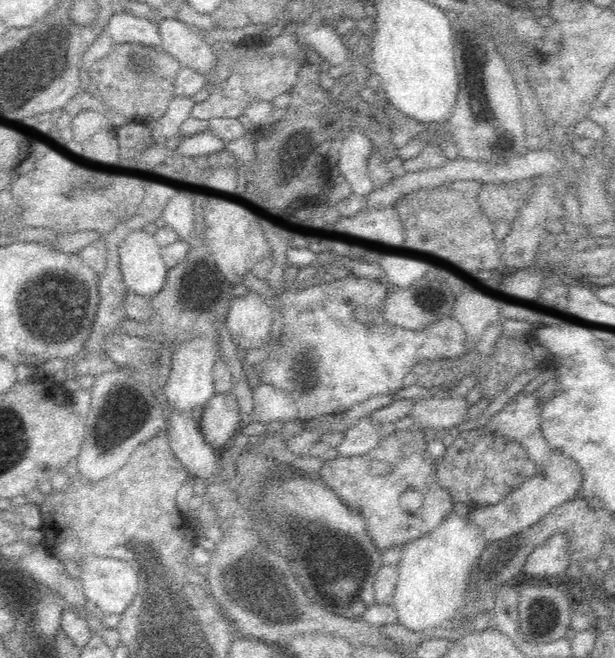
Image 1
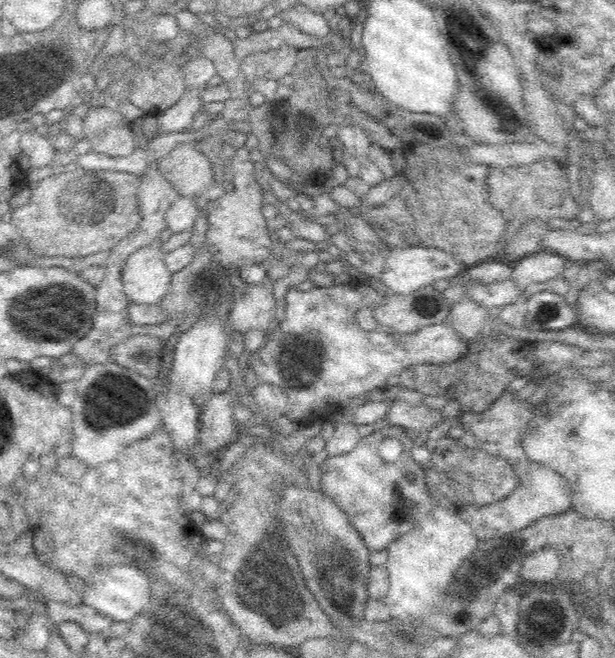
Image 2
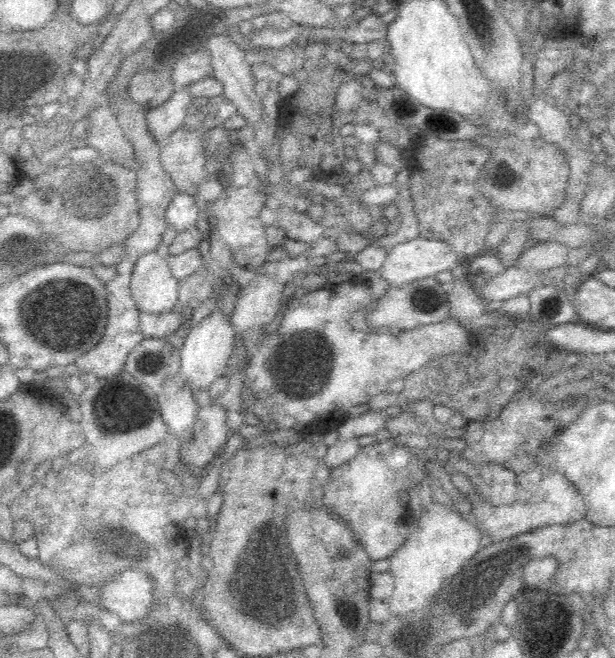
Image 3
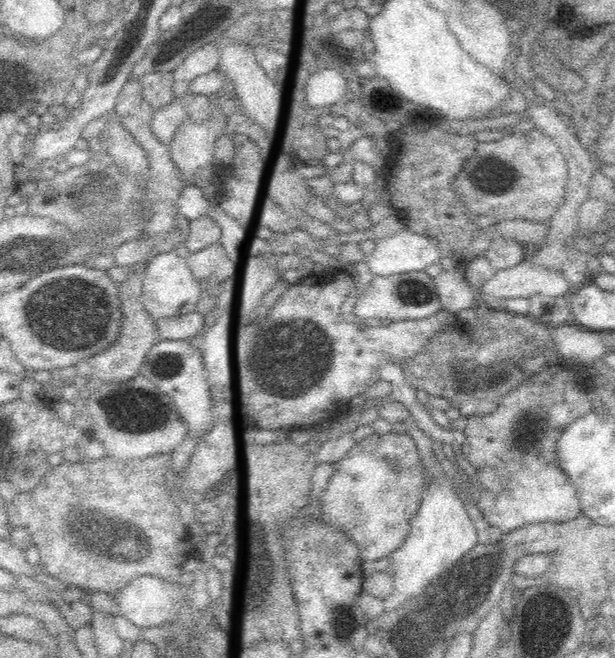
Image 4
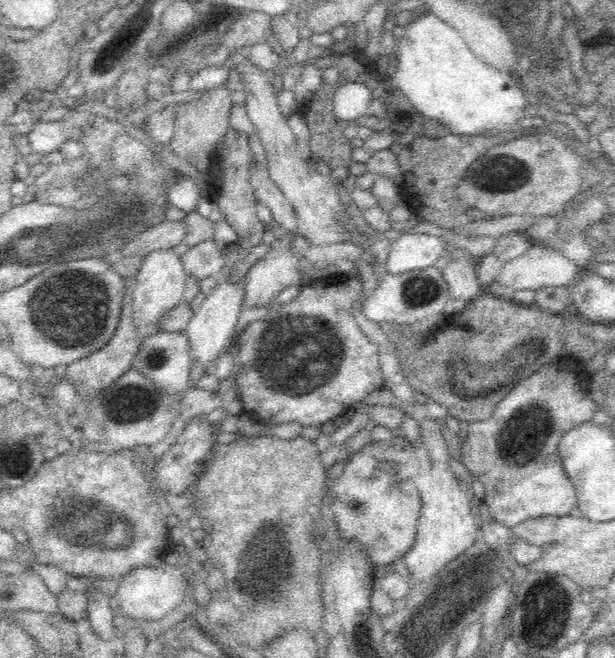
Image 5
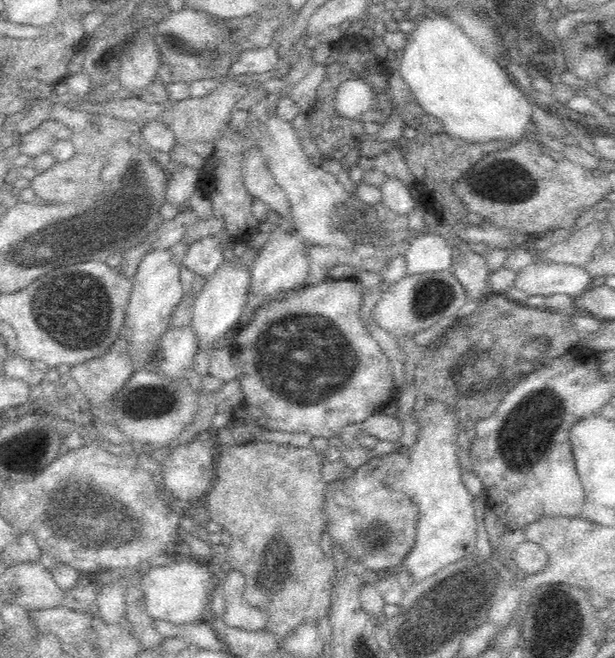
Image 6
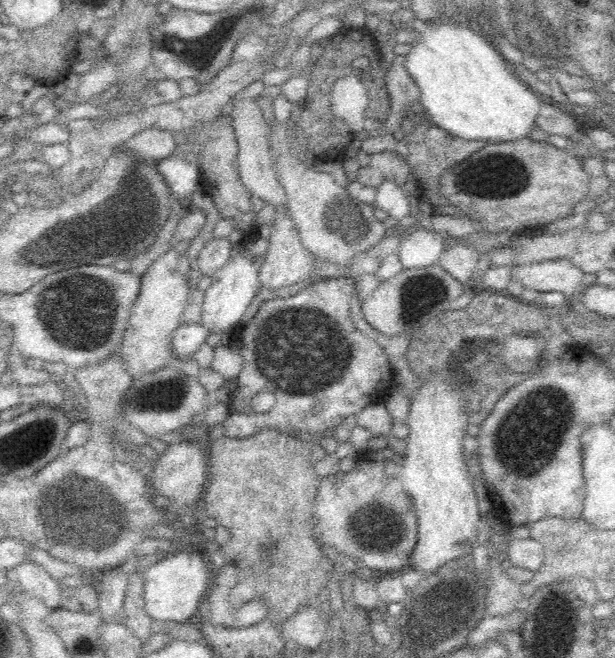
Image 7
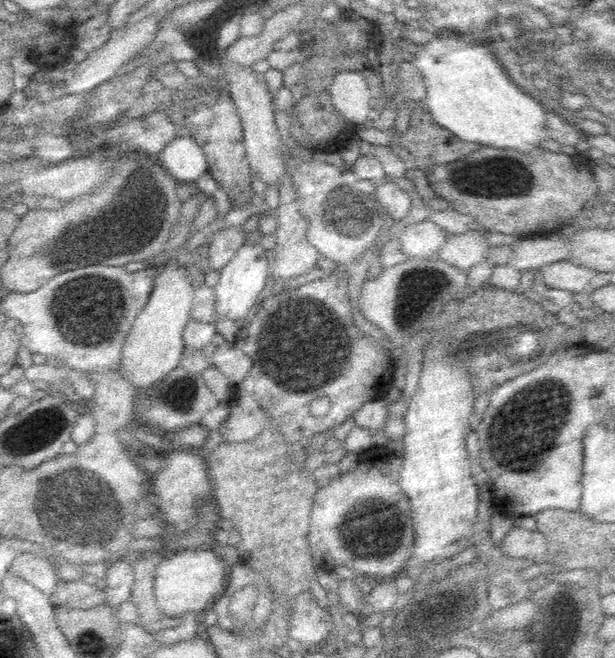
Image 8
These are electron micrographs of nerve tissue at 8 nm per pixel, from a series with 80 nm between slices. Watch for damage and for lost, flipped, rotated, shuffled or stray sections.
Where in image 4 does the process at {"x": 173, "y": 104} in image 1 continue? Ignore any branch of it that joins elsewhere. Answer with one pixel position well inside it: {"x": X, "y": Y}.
{"x": 165, "y": 121}

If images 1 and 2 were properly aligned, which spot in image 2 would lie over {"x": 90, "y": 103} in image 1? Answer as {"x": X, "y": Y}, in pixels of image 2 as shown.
{"x": 99, "y": 101}

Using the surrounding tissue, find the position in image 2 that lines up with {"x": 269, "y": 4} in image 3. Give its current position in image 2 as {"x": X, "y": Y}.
{"x": 266, "y": 11}

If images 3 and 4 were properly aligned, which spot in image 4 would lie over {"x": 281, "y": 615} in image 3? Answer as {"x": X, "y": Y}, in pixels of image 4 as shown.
{"x": 256, "y": 614}

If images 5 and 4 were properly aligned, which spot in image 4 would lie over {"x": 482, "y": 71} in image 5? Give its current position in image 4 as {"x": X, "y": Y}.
{"x": 470, "y": 57}

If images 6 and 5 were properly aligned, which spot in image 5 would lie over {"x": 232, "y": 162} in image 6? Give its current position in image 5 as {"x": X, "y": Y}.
{"x": 236, "y": 158}

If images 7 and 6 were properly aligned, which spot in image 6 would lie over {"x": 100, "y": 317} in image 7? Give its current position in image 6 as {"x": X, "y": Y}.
{"x": 99, "y": 315}

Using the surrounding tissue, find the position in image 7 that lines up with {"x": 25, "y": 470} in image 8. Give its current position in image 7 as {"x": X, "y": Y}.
{"x": 25, "y": 474}

